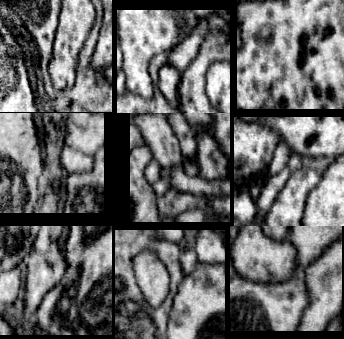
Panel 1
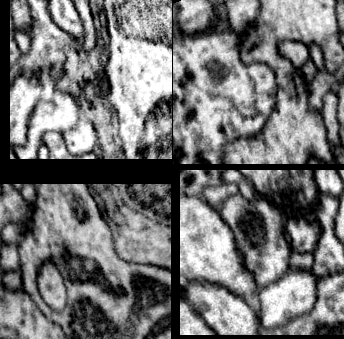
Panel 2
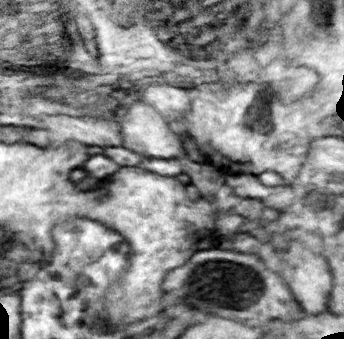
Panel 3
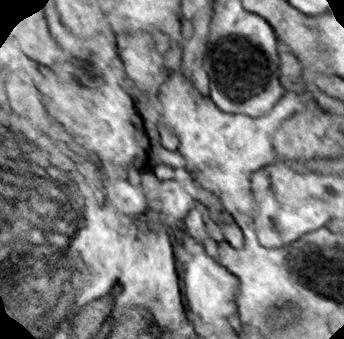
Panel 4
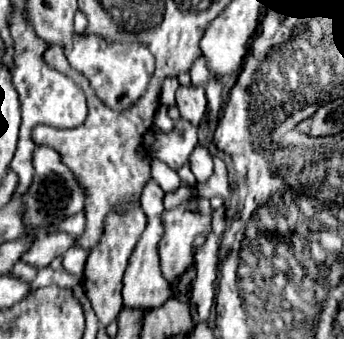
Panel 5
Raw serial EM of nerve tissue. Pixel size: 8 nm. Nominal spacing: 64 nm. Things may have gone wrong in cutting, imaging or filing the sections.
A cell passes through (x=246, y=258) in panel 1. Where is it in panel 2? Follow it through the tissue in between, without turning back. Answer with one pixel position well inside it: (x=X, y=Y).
(x=296, y=293)

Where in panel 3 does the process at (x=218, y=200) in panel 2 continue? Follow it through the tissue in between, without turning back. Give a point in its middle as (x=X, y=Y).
(x=174, y=328)

